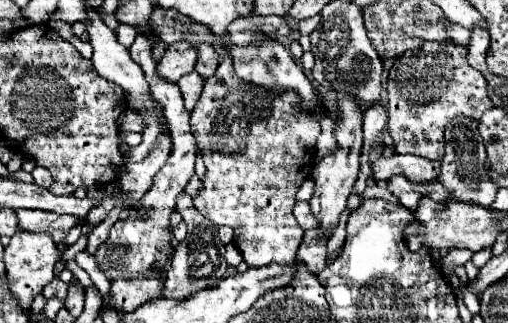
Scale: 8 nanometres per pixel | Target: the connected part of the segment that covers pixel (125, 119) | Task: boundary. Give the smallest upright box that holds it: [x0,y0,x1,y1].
[120,109,144,133]

